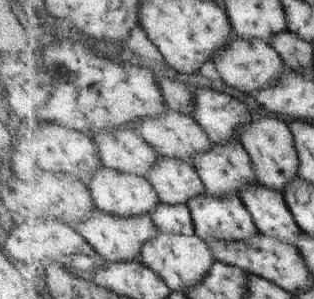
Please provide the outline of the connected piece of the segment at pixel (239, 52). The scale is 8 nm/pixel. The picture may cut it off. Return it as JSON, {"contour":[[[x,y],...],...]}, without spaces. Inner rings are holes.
{"contour":[[[234,28],[234,41],[222,51],[216,53],[214,62],[222,79],[230,86],[236,87],[241,92],[259,92],[270,83],[278,83],[282,78],[287,63],[282,55],[265,39],[245,39]]]}

